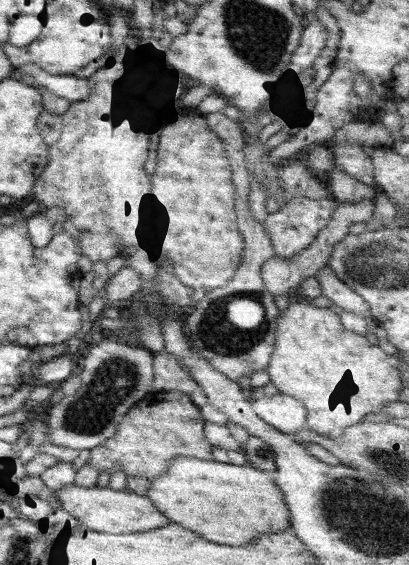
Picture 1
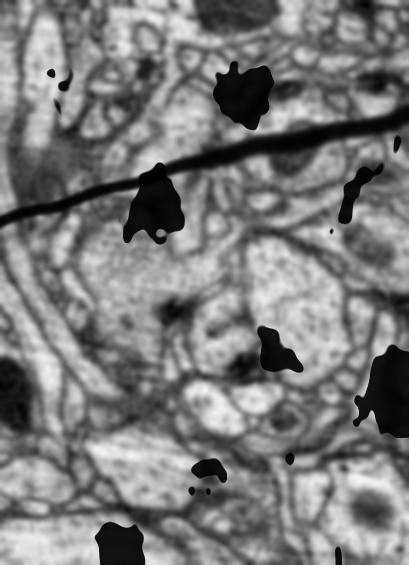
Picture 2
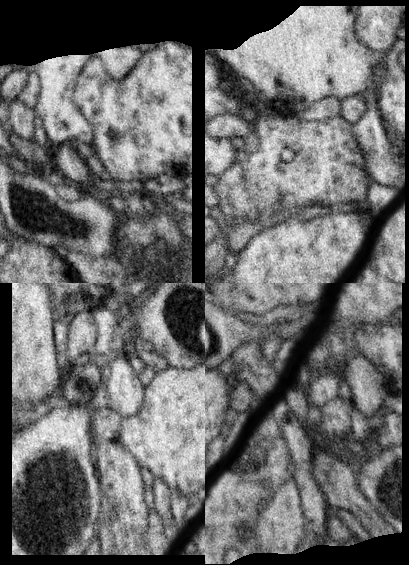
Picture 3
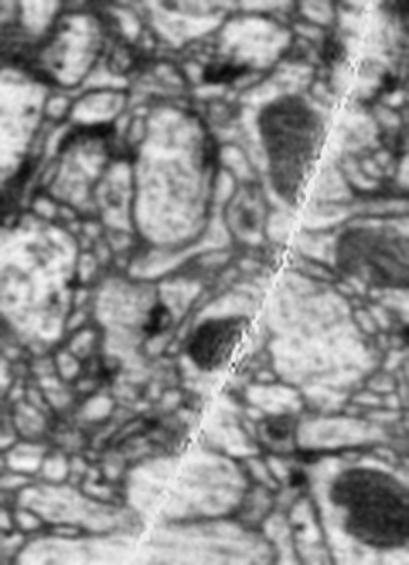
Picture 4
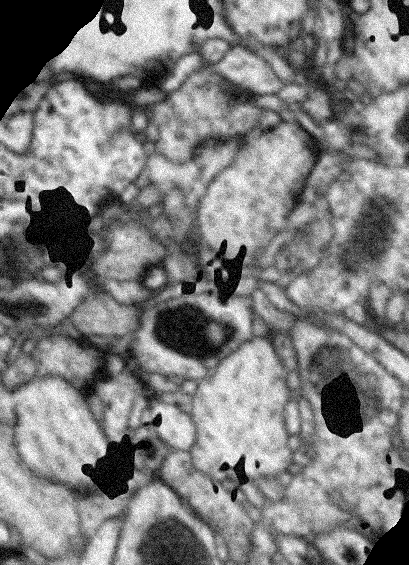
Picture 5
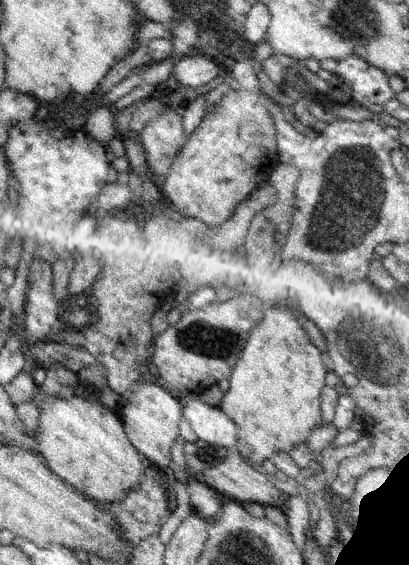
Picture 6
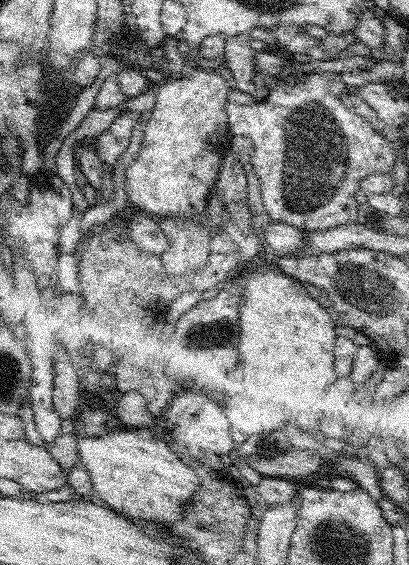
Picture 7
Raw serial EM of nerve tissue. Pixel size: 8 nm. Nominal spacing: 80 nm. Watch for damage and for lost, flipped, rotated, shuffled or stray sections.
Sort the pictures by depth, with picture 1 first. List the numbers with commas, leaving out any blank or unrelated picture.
1, 3, 5, 4, 6, 7, 2

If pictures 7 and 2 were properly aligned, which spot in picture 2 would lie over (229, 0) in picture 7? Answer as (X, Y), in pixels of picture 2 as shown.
(196, 16)

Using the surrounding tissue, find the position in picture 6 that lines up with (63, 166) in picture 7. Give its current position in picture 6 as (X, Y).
(108, 131)

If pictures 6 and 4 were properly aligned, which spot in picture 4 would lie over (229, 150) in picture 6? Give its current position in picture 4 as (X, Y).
(168, 162)

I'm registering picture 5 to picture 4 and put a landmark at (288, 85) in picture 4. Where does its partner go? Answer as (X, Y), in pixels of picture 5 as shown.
(406, 185)

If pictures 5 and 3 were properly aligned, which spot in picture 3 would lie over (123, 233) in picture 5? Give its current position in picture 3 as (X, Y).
(165, 209)

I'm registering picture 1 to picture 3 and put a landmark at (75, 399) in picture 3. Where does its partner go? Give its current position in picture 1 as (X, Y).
(278, 460)

